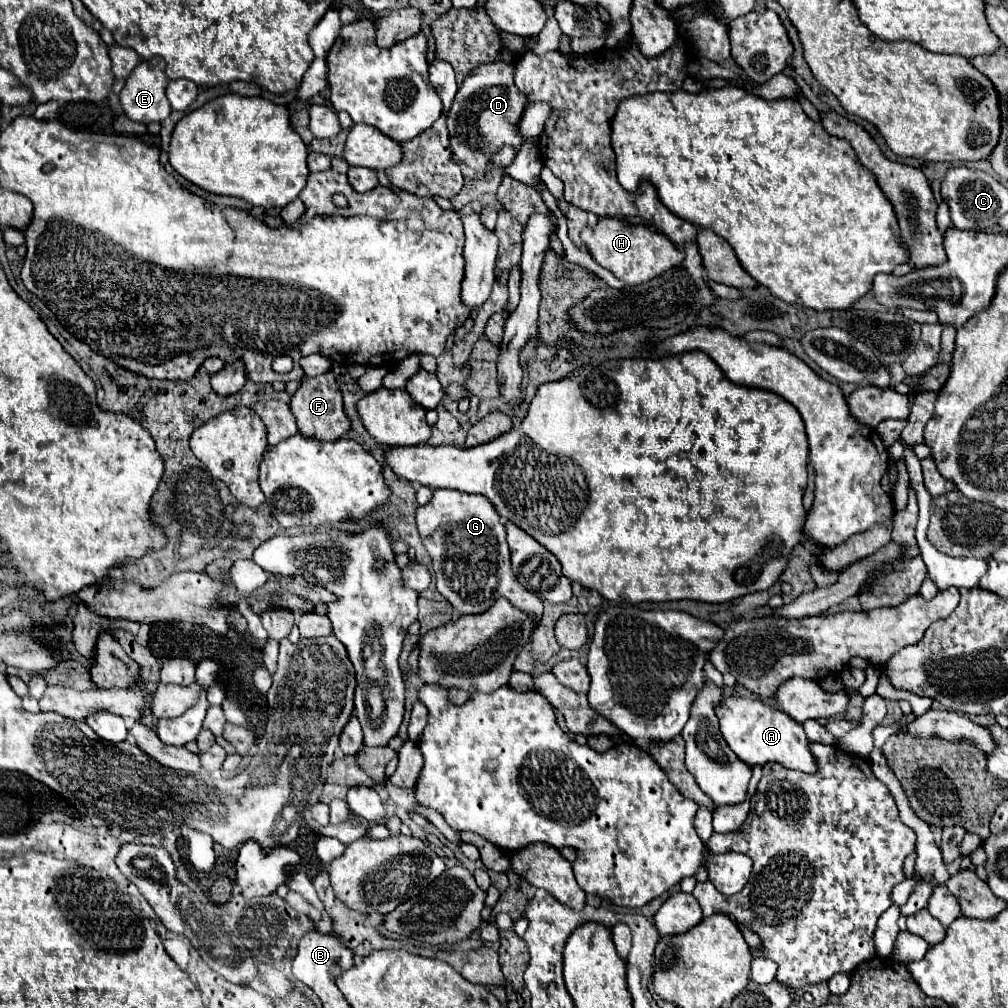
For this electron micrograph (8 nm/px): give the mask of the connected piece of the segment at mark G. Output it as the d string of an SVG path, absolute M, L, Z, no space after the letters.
M437 489L431 503L417 509L421 539L433 559L437 591L453 605L459 615L487 611L499 597L509 599L515 607L541 615L543 603L527 591L513 575L505 527L491 501L483 495Z

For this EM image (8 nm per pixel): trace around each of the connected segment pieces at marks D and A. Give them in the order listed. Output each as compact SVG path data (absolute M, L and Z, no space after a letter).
M487 63L475 67L463 85L459 87L455 101L447 113L447 127L451 135L451 151L455 159L467 163L475 171L495 169L489 157L503 145L521 147L521 139L515 133L515 125L525 109L527 99L517 91L513 83L513 65Z
M725 697L723 703L717 707L717 717L721 721L721 733L735 755L745 761L749 767L765 765L765 763L779 763L787 769L815 773L817 763L811 755L811 743L803 731L801 723L795 723L787 713L779 711L777 707L765 705L759 699L737 699Z

